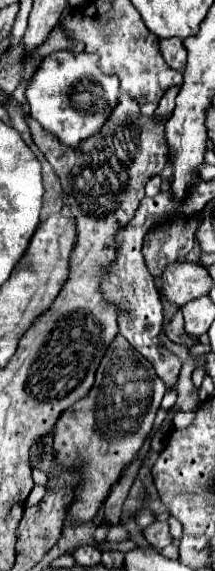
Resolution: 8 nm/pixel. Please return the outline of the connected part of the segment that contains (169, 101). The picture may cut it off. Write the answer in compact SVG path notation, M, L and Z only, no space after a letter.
M170 87L170 91L166 91L166 95L160 99L158 109L156 109L158 117L162 117L162 115L166 115L166 113L170 113L174 109L174 99L176 99L178 91L180 91L180 87Z

